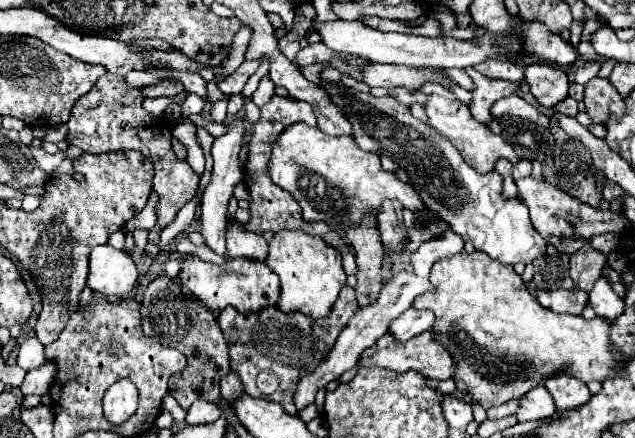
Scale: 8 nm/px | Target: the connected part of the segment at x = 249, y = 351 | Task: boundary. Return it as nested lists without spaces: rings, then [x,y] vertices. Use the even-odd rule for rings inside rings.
[[[345,286],[327,318],[315,320],[297,312],[285,314],[279,308],[265,308],[259,314],[241,314],[233,306],[227,306],[225,310],[217,312],[217,322],[229,346],[231,370],[243,382],[245,392],[255,398],[267,398],[271,402],[279,402],[287,414],[297,414],[293,404],[295,382],[299,380],[299,376],[313,372],[319,366],[319,362],[333,348],[337,336],[347,326],[347,322],[357,312],[357,308],[359,306],[355,300],[355,290],[351,286]],[[263,370],[273,370],[279,378],[279,388],[271,396],[259,392],[255,384],[257,374]]]

